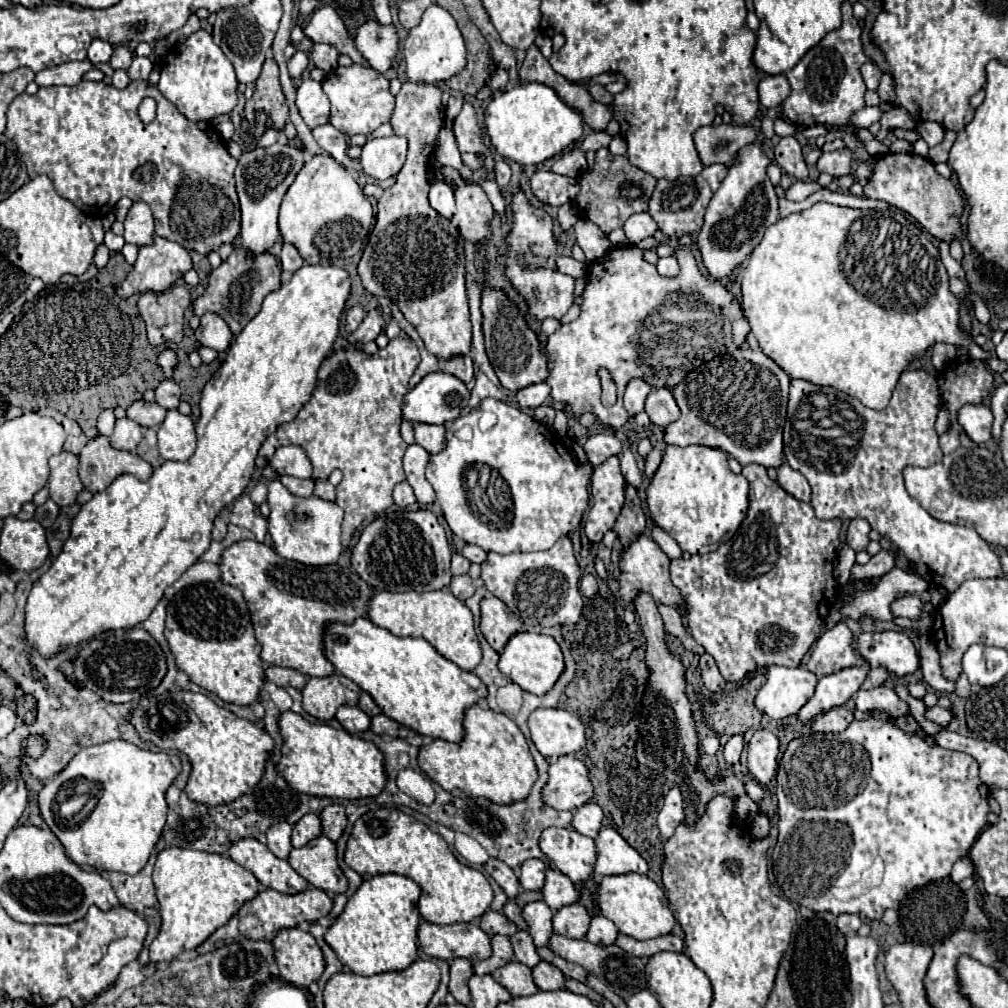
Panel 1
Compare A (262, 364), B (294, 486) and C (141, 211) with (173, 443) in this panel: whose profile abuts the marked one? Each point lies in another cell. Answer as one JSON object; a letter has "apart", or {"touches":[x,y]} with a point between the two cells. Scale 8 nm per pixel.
{"A":{"touches":[193,452]},"B":"apart","C":"apart"}

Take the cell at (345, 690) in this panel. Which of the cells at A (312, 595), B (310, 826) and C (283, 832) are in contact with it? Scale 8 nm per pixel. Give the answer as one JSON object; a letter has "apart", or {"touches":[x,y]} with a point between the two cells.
{"A":{"touches":[322,677]},"B":"apart","C":"apart"}

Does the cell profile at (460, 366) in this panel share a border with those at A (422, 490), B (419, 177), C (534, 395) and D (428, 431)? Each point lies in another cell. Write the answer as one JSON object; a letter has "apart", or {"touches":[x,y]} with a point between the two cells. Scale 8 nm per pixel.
{"A":"apart","B":{"touches":[455,356]},"C":"apart","D":"apart"}

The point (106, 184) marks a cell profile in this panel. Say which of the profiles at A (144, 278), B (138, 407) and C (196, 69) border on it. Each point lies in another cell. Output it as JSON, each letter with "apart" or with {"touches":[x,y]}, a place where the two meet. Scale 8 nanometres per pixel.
{"A":{"touches":[172,241]},"B":"apart","C":{"touches":[176,107]}}

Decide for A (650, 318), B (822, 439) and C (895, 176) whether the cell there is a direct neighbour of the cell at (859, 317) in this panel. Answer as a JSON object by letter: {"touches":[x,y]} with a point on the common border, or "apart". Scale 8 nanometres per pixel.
{"A":{"touches":[745,318]},"B":{"touches":[851,395]},"C":{"touches":[917,223]}}

